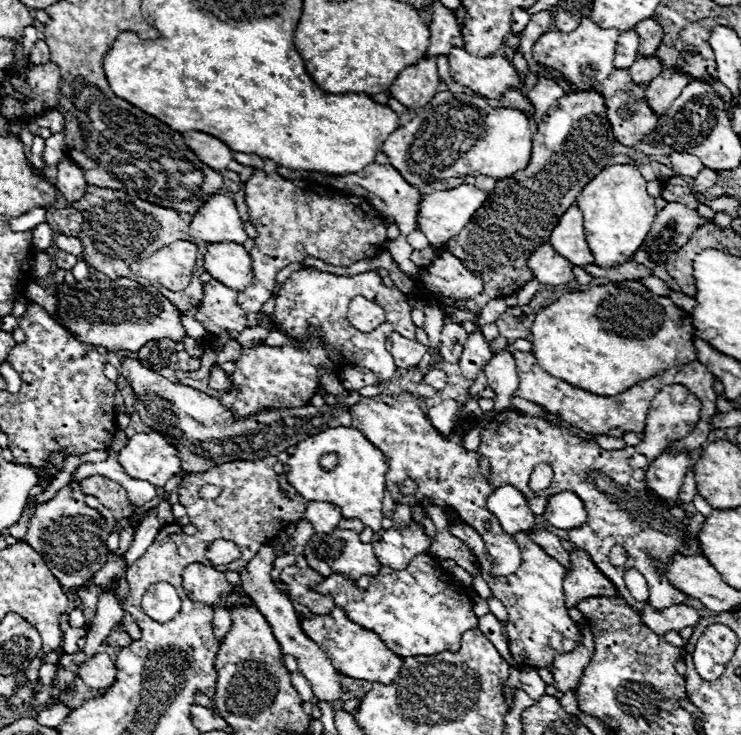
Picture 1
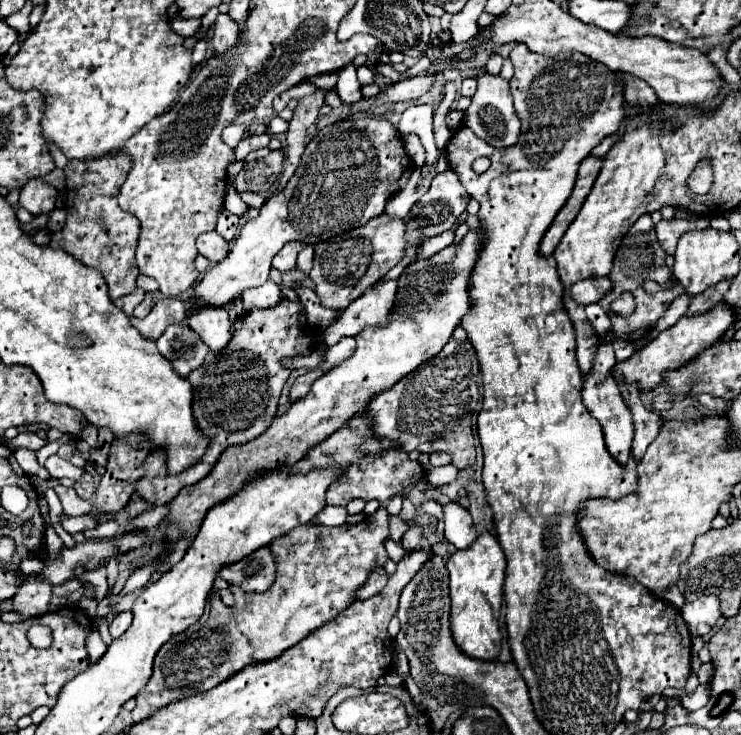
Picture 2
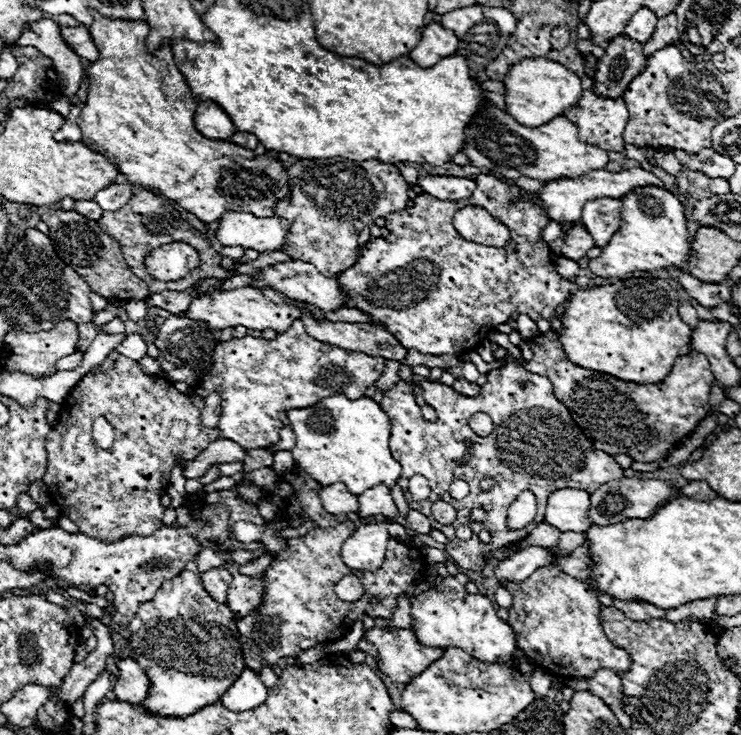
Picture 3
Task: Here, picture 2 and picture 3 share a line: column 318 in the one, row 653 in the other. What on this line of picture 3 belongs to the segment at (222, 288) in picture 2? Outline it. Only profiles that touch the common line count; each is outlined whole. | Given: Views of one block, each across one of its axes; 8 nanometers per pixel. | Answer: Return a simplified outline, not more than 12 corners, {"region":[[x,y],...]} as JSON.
{"region":[[196,560],[128,624],[140,706],[184,718],[246,668]]}

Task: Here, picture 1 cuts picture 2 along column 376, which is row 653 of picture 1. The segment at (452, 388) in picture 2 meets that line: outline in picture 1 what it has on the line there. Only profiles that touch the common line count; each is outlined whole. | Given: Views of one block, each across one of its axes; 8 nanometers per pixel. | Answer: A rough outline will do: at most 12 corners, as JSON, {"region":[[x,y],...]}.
{"region":[[430,554],[312,590],[400,658],[456,652],[472,598]]}

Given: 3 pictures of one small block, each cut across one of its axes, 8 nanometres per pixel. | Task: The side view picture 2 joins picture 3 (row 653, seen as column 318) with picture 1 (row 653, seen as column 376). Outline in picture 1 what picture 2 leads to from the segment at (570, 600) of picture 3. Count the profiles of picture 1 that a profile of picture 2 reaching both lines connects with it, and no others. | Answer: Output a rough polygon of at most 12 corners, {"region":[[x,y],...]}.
{"region":[[526,534],[520,568],[480,574],[508,612],[518,664],[548,668],[582,634],[568,616],[566,570]]}

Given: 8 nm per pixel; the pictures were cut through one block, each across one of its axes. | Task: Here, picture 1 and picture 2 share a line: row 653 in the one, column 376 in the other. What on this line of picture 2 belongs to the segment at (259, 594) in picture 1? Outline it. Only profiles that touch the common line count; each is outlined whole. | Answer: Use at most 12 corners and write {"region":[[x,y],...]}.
{"region":[[396,280],[358,296],[324,330],[326,346],[382,326],[394,304]]}

